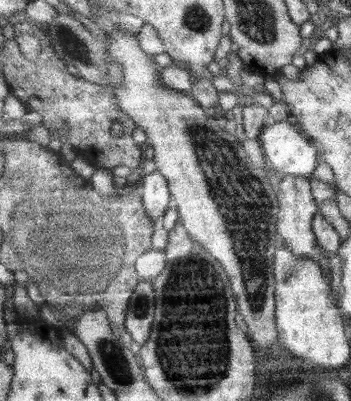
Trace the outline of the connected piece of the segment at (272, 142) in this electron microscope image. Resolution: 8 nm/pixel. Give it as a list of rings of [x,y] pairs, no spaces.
[[[277,122],[263,130],[259,143],[272,170],[311,178],[317,169],[317,149],[299,131],[297,124]]]

